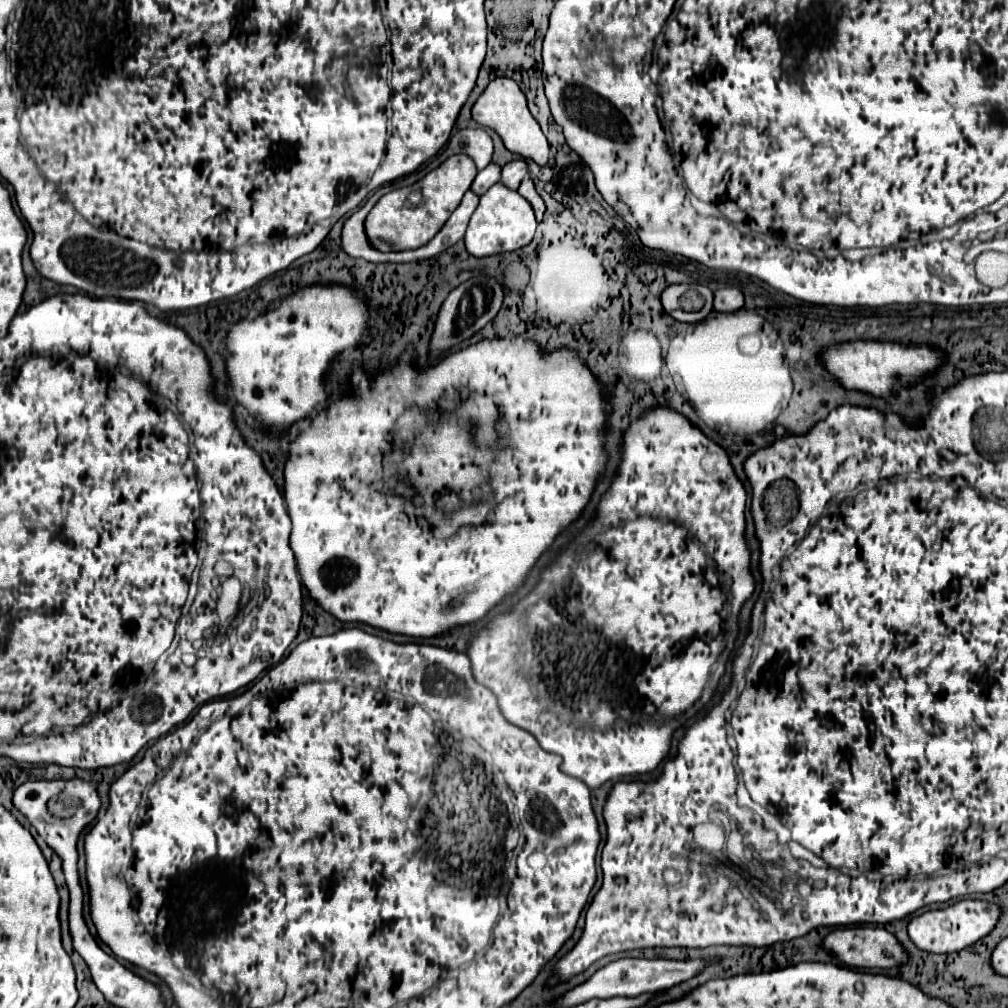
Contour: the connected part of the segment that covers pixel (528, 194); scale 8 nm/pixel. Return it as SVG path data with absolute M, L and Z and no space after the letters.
M525 176L525 180L521 182L521 186L519 186L517 192L533 206L535 218L537 218L537 222L541 222L541 220L543 220L543 212L545 212L545 202L543 202L543 198L537 194L537 190L535 190L535 186L533 186L533 180L531 180L529 176Z

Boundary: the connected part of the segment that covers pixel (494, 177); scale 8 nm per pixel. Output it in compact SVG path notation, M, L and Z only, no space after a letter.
M489 164L487 168L483 168L483 170L475 176L475 180L473 180L473 184L471 184L471 192L475 192L477 196L483 196L495 182L499 182L499 178L501 178L501 166Z

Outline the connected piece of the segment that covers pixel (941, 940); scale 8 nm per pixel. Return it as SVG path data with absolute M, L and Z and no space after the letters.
M959 900L943 910L929 910L909 922L909 938L915 942L917 948L925 952L937 952L937 954L949 954L959 952L977 940L991 934L991 930L997 926L1001 916L1001 908L995 902L985 900Z

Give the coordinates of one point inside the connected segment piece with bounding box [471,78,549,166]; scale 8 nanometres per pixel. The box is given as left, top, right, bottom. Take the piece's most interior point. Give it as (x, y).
(502, 107)

